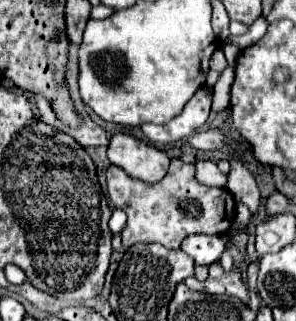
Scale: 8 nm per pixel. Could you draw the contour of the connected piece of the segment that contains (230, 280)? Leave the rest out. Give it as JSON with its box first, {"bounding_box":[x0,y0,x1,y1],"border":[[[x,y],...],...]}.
{"bounding_box":[184,262,250,304],"border":[[[214,262],[210,264],[210,274],[204,282],[198,282],[196,278],[186,278],[184,284],[190,288],[190,290],[196,290],[196,292],[204,292],[204,294],[228,294],[228,296],[238,296],[244,304],[248,304],[250,296],[248,296],[248,290],[242,282],[242,274],[238,268],[232,268],[230,272],[224,272],[222,270],[222,264],[220,262]]]}

